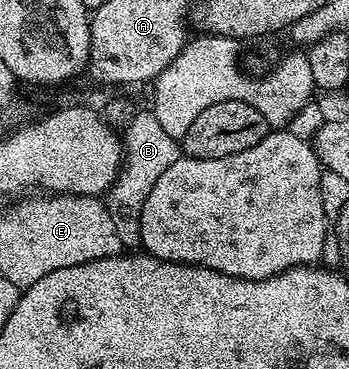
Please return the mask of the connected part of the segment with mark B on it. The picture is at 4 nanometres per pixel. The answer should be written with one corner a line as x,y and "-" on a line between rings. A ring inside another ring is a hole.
150,109
137,110
131,125
123,132
122,140
123,168
118,172
116,183
106,193
104,202
123,248
136,249
141,246
139,215
143,211
144,201
161,174
182,158
181,144
161,128
160,121
156,120

